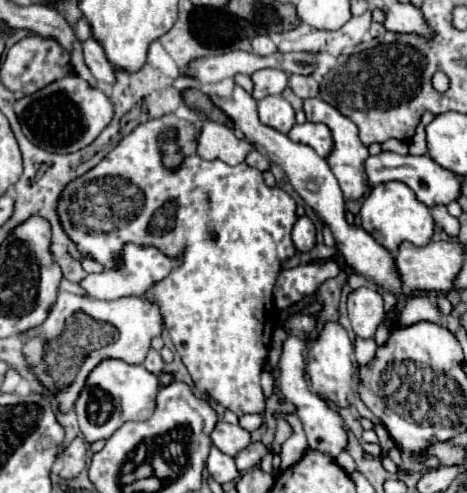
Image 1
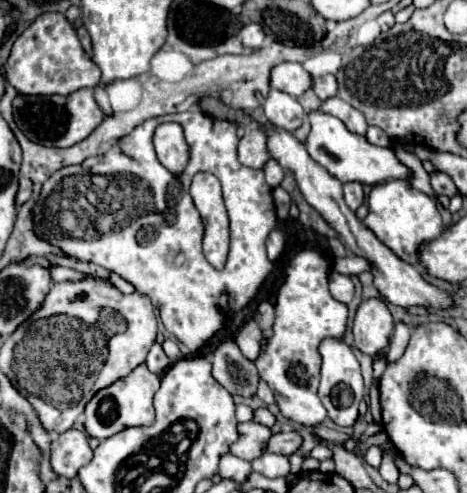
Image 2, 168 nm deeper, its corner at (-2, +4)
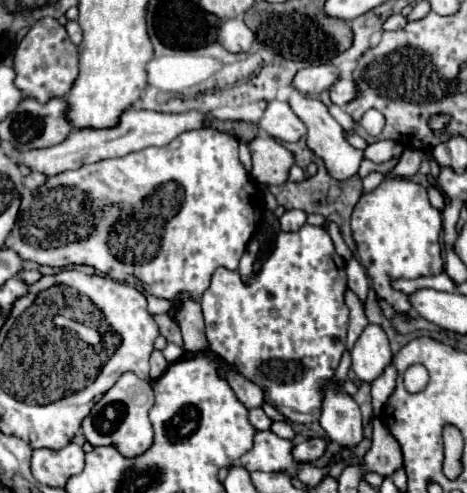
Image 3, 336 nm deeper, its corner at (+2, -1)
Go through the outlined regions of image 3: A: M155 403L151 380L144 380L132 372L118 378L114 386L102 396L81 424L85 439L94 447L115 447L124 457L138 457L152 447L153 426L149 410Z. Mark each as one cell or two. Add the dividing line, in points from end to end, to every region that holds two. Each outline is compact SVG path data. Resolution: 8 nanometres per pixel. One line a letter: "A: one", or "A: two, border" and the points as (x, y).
A: one

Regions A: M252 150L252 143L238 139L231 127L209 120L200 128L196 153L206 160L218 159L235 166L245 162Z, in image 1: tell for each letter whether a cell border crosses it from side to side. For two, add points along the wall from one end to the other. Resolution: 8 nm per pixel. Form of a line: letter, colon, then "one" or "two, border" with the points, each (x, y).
A: one

